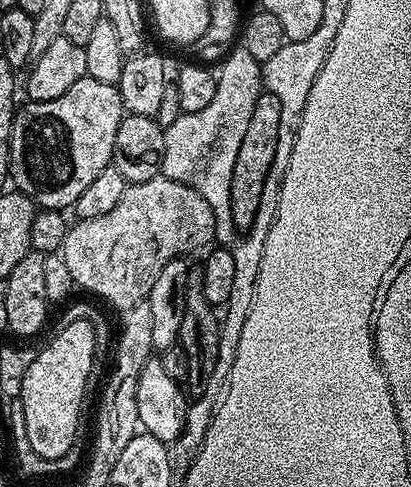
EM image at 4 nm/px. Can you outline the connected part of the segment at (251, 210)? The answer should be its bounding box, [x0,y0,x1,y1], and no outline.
[231,90,280,229]

